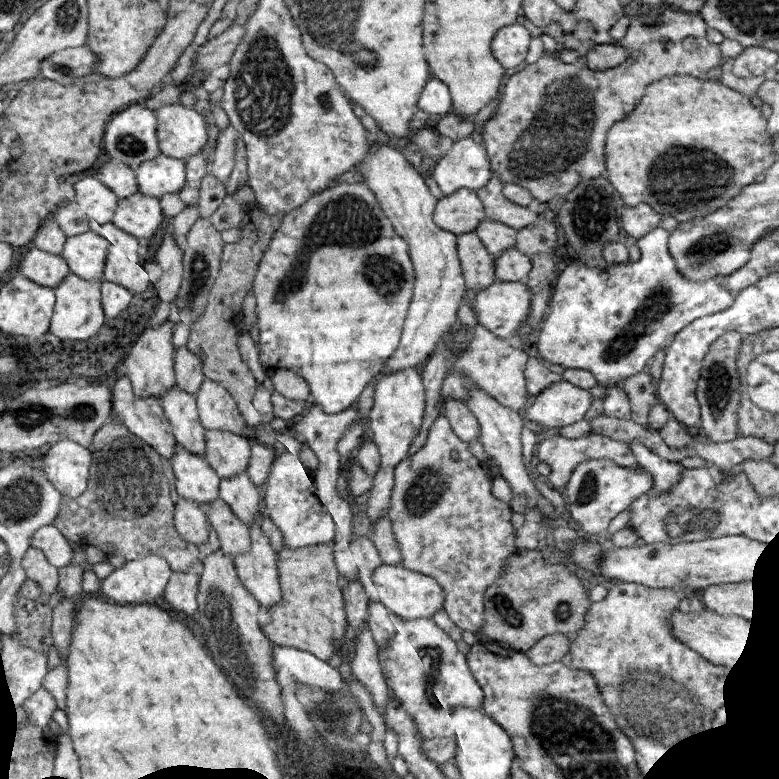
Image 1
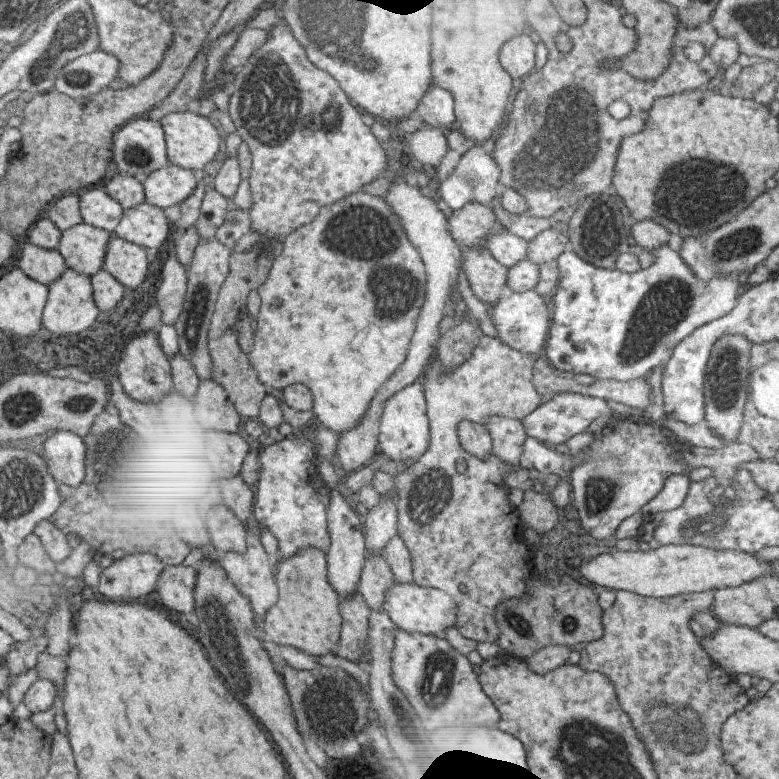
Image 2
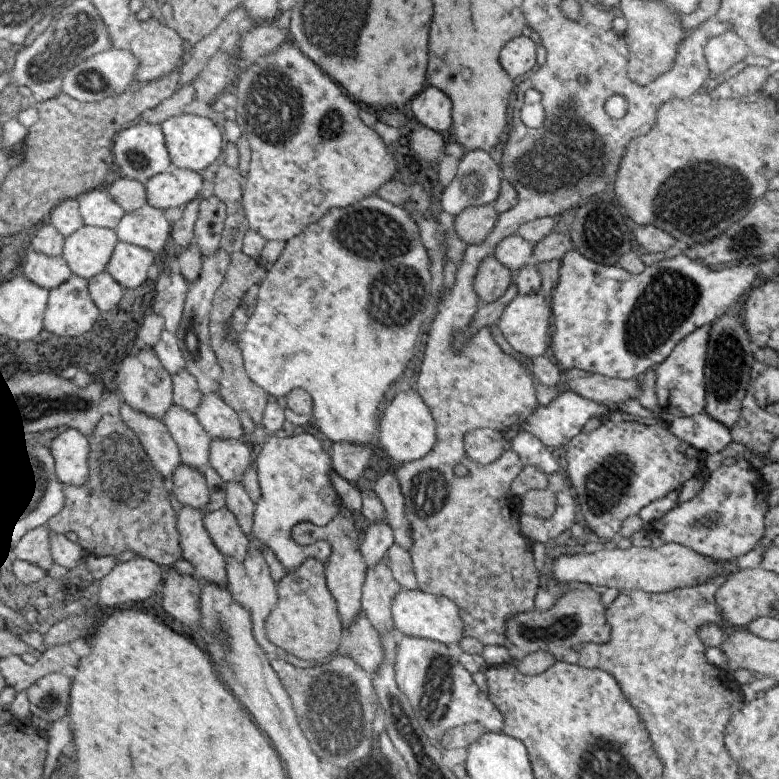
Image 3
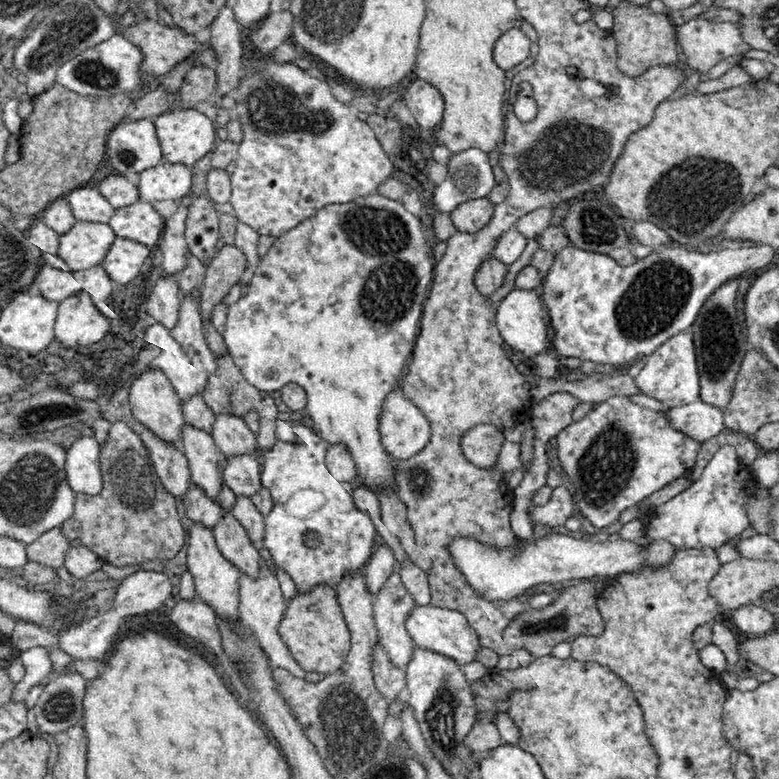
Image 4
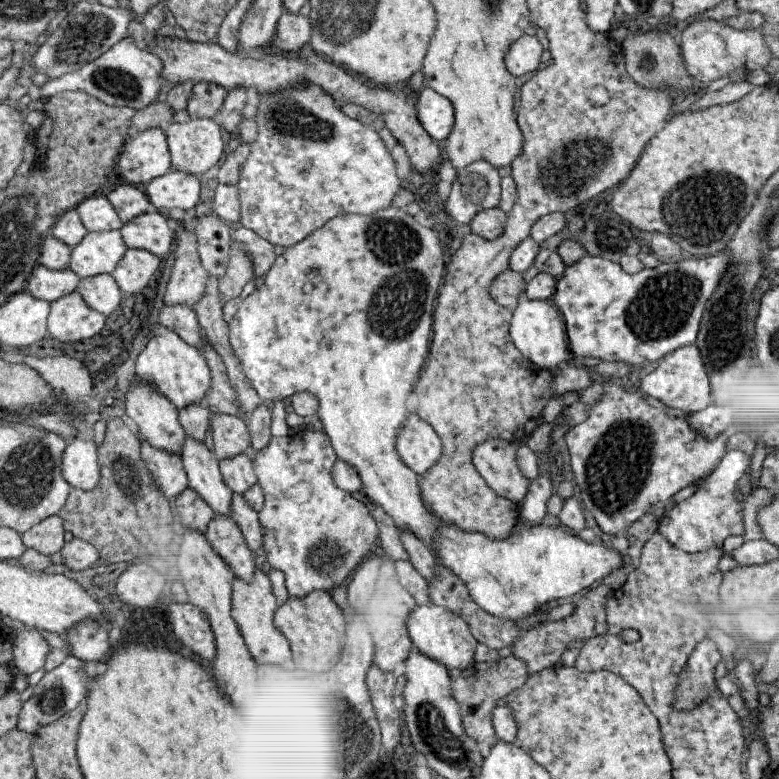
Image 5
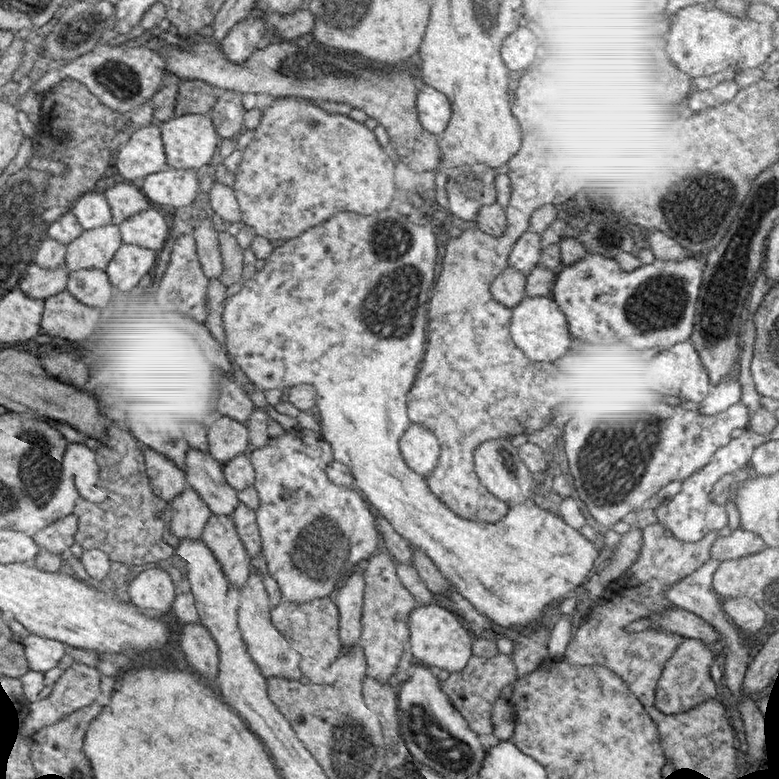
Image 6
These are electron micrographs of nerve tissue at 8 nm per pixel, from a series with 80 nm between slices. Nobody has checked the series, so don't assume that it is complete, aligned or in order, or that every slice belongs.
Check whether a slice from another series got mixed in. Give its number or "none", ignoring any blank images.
none

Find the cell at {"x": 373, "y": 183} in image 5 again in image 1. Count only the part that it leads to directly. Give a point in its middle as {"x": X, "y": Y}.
{"x": 299, "y": 131}

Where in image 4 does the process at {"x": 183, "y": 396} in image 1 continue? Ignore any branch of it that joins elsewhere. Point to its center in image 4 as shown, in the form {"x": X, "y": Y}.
{"x": 203, "y": 455}

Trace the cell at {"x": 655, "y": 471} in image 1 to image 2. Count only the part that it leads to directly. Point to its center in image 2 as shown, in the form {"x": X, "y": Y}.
{"x": 675, "y": 487}

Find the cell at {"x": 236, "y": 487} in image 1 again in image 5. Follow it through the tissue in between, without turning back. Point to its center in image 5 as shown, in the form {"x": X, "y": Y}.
{"x": 246, "y": 518}

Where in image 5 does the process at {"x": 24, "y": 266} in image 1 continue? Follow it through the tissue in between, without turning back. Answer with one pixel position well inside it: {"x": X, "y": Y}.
{"x": 45, "y": 284}

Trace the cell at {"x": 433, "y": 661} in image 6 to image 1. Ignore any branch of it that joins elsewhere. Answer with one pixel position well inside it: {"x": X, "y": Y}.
{"x": 413, "y": 597}

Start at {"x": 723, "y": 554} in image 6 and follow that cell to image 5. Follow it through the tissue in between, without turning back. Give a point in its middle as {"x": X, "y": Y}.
{"x": 759, "y": 552}

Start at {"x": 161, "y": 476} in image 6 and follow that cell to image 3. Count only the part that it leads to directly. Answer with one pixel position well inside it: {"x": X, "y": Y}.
{"x": 164, "y": 454}

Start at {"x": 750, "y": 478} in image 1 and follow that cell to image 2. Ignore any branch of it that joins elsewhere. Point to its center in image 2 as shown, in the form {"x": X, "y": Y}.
{"x": 772, "y": 479}

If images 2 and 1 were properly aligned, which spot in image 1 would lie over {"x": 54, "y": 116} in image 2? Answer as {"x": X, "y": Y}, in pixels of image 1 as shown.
{"x": 48, "y": 107}

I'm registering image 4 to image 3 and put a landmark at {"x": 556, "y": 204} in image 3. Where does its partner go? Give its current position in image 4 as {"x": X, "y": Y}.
{"x": 547, "y": 197}

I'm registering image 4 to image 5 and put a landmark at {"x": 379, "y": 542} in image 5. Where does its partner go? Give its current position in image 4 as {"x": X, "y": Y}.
{"x": 388, "y": 549}

